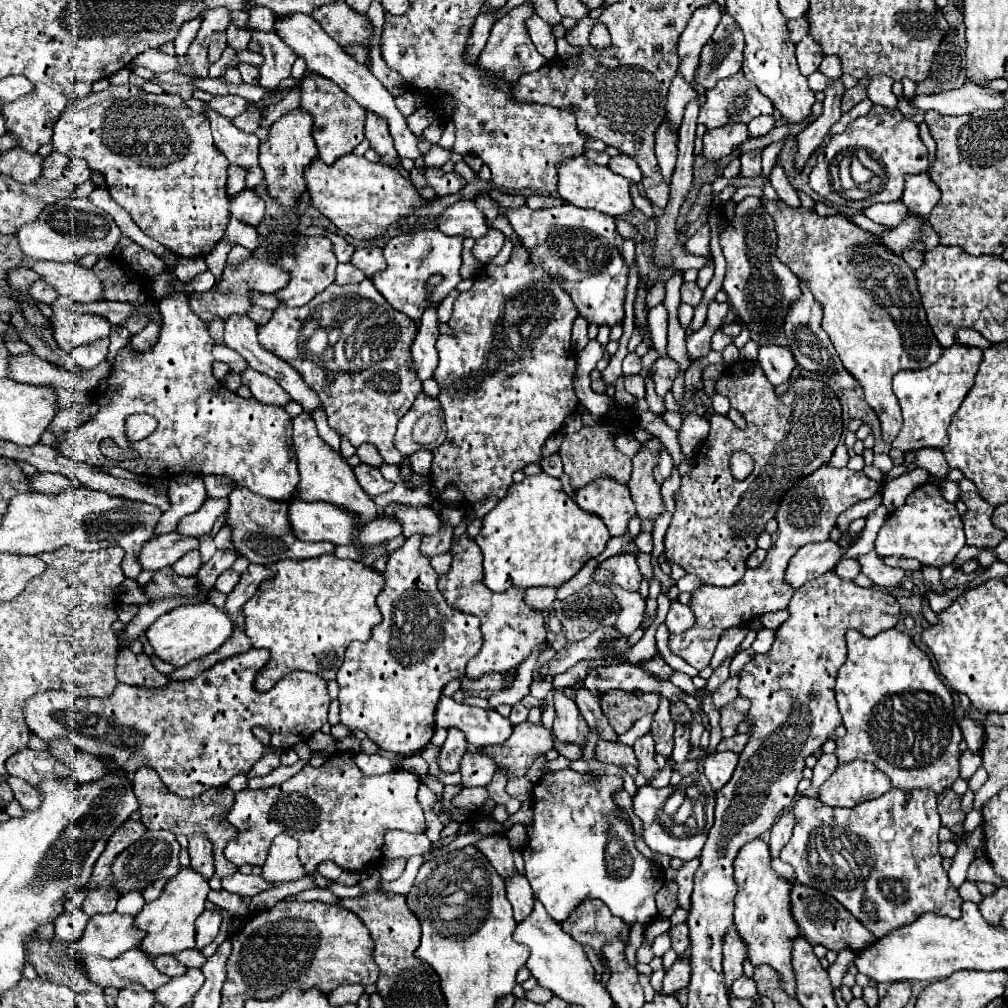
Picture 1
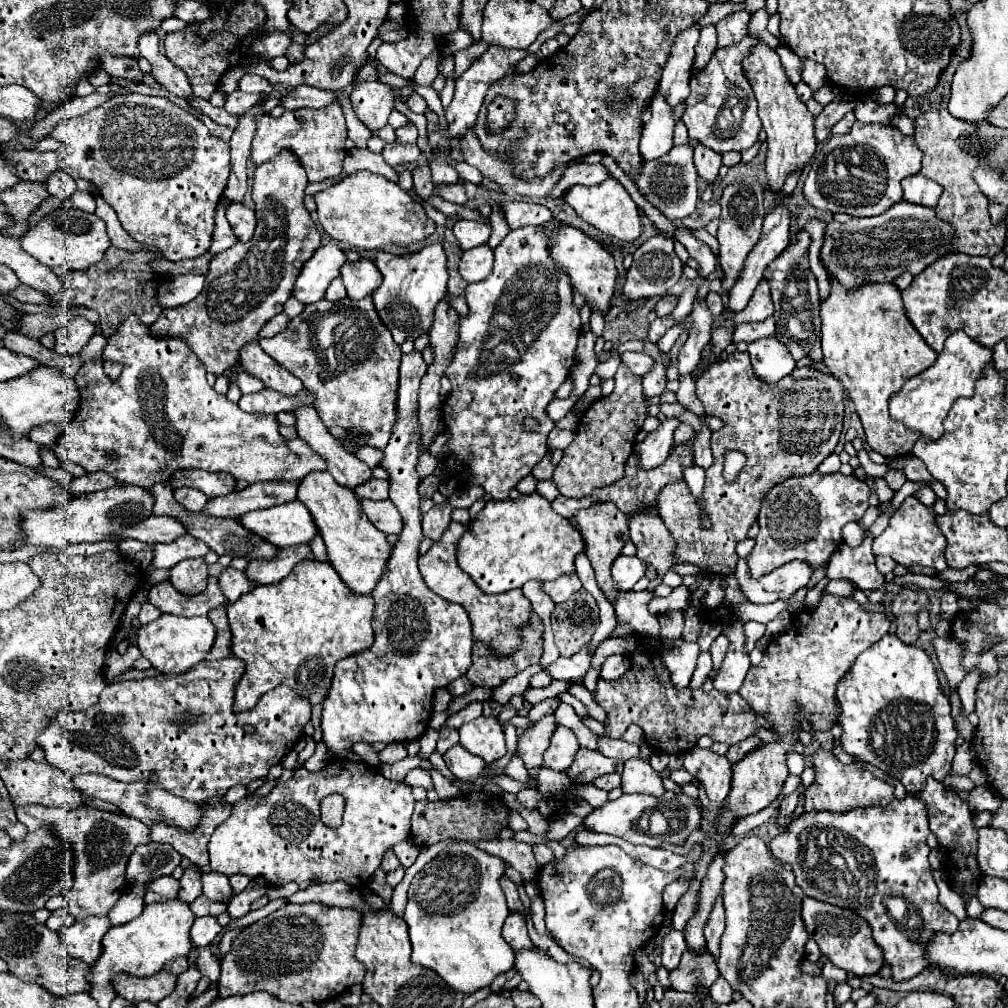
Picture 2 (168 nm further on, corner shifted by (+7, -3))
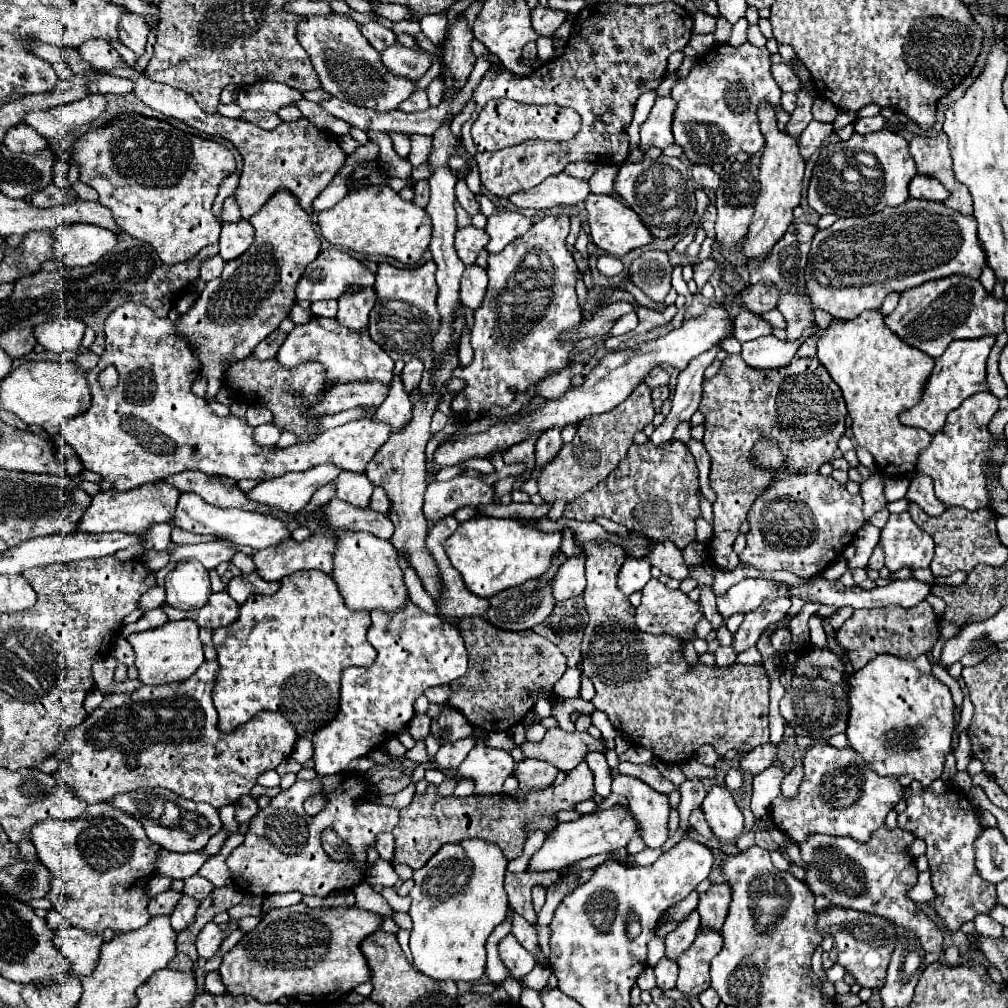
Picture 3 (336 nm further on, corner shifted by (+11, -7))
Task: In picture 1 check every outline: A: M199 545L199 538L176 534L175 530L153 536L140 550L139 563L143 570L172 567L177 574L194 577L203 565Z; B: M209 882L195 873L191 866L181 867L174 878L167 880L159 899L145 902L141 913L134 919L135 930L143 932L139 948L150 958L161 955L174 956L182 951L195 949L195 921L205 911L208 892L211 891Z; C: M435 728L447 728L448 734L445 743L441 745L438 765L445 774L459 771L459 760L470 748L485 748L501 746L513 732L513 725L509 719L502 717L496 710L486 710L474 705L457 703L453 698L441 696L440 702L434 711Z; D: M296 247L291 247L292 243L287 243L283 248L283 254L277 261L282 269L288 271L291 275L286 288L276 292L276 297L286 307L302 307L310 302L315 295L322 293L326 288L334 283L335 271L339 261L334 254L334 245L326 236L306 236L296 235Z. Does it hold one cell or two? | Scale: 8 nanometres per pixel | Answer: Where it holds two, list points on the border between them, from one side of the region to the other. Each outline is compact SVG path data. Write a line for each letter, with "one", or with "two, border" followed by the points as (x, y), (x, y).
A: two, border (197, 550), (194, 549), (187, 552), (172, 567)
B: one
C: two, border (447, 729), (451, 727), (459, 729), (470, 746)
D: one

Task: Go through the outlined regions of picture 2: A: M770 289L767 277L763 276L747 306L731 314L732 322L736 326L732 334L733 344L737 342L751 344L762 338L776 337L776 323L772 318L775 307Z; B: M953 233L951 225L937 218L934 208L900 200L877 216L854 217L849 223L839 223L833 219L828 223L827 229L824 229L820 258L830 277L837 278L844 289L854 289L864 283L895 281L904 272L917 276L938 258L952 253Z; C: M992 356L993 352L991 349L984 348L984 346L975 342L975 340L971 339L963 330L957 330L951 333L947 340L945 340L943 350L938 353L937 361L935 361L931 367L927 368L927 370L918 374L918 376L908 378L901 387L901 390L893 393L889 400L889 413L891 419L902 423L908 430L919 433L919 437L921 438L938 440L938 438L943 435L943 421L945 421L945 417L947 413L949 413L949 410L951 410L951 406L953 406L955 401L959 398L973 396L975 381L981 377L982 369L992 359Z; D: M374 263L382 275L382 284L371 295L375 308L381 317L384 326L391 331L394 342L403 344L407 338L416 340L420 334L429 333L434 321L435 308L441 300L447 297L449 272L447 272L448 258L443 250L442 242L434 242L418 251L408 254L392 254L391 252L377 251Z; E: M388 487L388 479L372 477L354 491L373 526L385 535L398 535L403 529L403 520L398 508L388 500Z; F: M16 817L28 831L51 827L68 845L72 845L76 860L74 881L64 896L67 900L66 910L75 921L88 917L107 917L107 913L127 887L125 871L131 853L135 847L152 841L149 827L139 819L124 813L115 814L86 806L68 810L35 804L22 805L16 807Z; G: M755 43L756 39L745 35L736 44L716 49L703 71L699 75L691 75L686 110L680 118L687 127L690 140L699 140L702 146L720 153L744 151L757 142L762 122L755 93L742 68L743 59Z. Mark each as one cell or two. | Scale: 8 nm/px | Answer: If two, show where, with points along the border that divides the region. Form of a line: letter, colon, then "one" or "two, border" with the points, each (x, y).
A: two, border (771, 317), (753, 322), (736, 326)
B: one
C: one
D: one
E: two, border (360, 499), (363, 497), (375, 500), (387, 499)
F: one
G: one

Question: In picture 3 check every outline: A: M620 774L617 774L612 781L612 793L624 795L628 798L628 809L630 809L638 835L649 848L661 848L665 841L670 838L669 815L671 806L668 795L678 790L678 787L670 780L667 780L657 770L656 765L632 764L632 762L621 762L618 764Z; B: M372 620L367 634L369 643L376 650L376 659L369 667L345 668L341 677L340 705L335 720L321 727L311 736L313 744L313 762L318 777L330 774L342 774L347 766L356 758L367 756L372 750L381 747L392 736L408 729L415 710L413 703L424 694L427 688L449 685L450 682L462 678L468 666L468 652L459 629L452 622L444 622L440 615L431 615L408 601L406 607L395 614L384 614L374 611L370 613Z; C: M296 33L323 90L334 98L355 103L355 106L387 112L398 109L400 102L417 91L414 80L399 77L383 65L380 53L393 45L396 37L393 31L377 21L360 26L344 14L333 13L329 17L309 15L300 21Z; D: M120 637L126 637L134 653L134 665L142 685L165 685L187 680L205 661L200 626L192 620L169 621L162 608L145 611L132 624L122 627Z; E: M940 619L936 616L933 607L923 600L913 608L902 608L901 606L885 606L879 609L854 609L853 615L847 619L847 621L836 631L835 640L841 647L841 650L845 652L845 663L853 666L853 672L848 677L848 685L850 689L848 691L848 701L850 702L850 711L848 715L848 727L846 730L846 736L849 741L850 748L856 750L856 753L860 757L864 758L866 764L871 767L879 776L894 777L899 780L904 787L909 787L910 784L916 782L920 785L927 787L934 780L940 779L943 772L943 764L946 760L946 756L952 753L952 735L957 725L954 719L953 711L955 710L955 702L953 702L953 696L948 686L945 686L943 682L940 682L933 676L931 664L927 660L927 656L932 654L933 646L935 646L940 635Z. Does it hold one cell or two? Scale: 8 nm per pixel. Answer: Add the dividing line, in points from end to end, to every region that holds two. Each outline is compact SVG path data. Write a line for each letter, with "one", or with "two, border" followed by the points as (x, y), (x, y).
A: two, border (620, 773), (637, 777), (653, 789), (667, 795)
B: one
C: two, border (360, 26), (359, 29), (362, 35), (379, 53)
D: two, border (168, 621), (157, 627), (136, 631), (126, 637)
E: two, border (926, 656), (922, 654), (915, 659), (910, 659), (888, 653), (880, 653), (855, 670)

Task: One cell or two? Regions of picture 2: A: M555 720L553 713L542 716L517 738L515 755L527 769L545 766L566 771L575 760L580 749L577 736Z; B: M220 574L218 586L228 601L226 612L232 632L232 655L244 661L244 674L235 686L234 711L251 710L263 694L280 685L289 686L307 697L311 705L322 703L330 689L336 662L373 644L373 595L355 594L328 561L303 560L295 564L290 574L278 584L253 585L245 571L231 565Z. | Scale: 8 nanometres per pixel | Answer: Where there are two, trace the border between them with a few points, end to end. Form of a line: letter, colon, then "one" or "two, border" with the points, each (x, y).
A: two, border (557, 722), (551, 734), (549, 745), (542, 756), (542, 765)
B: two, border (254, 585), (247, 593), (228, 603)

